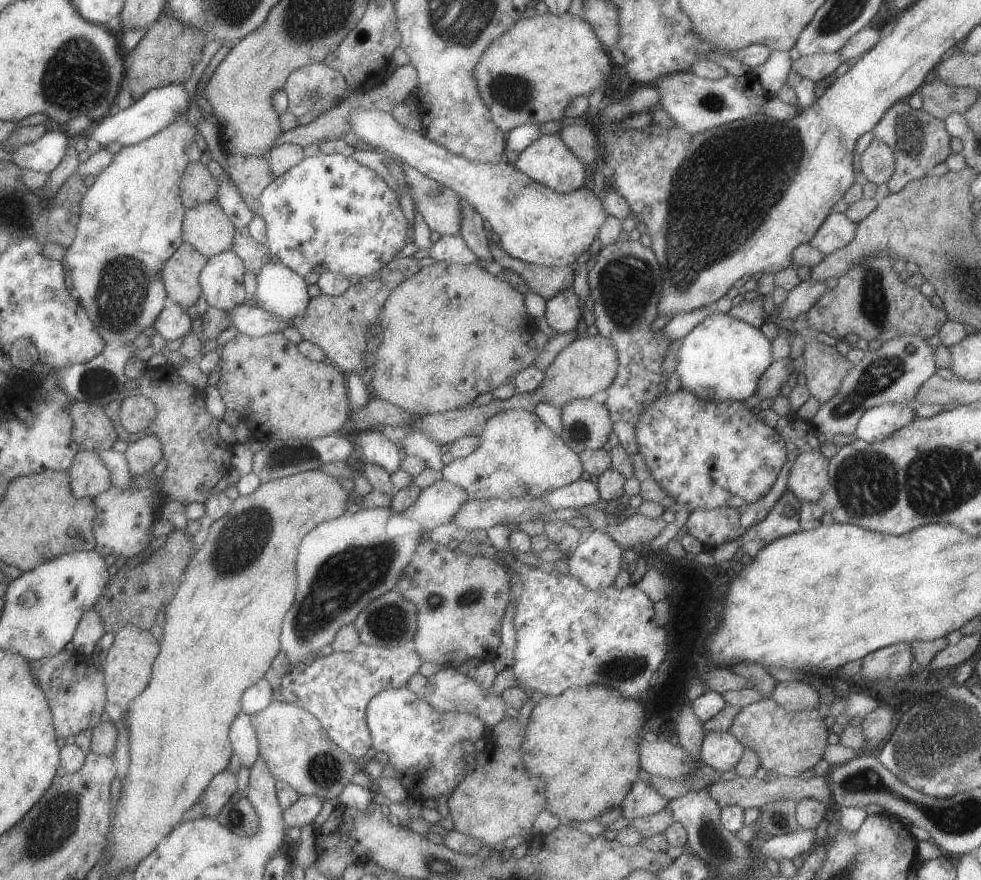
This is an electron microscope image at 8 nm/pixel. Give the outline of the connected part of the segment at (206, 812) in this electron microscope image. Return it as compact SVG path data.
M223 768L219 774L215 774L209 780L205 790L201 793L203 817L215 817L235 792L239 792L237 789L237 778L227 768Z

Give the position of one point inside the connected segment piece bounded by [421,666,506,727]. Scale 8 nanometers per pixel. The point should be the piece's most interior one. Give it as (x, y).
(447, 690)

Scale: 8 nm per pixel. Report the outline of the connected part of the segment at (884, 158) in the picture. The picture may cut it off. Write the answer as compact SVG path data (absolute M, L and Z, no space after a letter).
M873 136L859 155L859 162L859 170L867 181L876 185L886 184L893 172L894 156L885 143Z

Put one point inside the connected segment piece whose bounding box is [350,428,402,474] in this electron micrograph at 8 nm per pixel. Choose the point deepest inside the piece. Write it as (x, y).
(376, 448)

